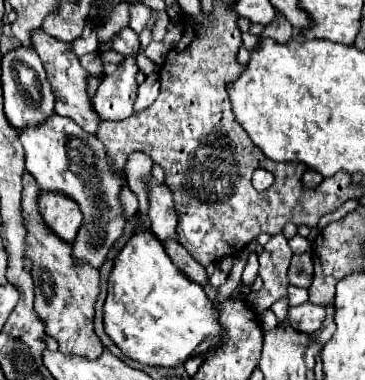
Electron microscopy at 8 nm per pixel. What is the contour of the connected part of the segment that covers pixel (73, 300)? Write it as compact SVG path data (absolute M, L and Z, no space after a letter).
M27 173L23 177L23 219L27 223L27 259L31 261L31 273L35 281L35 311L47 327L47 335L51 335L59 343L59 351L69 355L81 355L85 359L97 359L103 353L103 343L93 331L93 315L95 301L99 295L99 271L91 271L91 267L75 267L71 263L71 243L63 243L43 227L43 219L39 219L37 207L39 187L35 187L35 179Z

